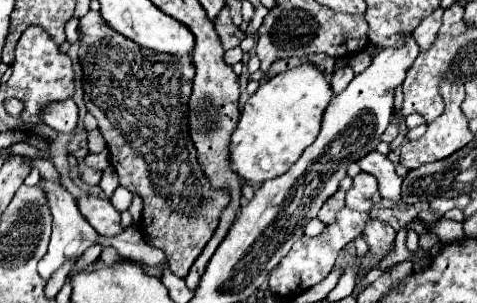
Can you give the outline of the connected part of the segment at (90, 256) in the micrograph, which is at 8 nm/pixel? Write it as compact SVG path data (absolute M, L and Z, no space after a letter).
M95 244L87 249L87 251L85 251L85 253L83 253L83 255L81 255L81 257L79 257L79 259L76 261L75 265L73 266L72 272L82 271L86 266L98 260L101 255L102 249L102 246L99 244Z

